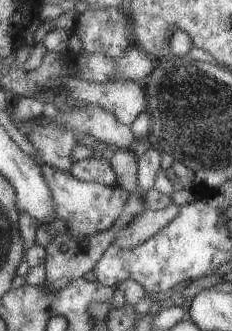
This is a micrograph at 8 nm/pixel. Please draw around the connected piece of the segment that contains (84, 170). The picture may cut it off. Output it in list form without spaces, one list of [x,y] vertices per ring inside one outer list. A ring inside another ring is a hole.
[[[94,157],[77,161],[69,171],[74,177],[87,182],[118,186],[118,173],[114,171],[111,161],[104,157]]]

